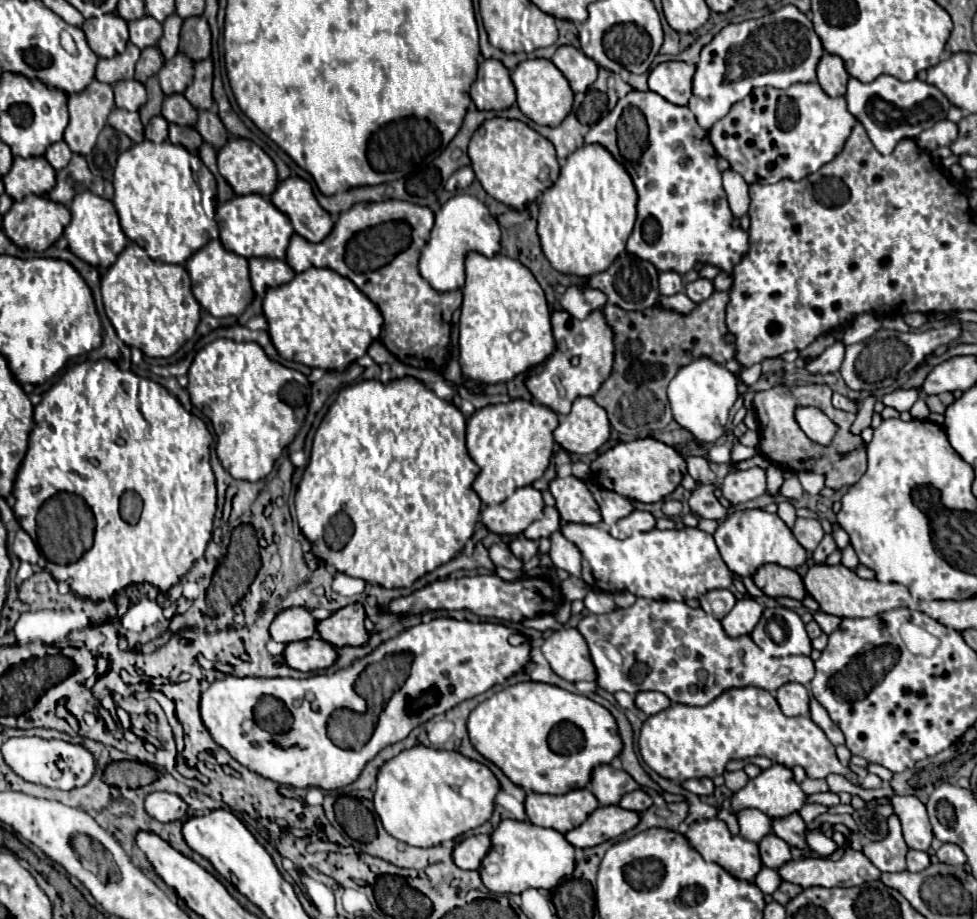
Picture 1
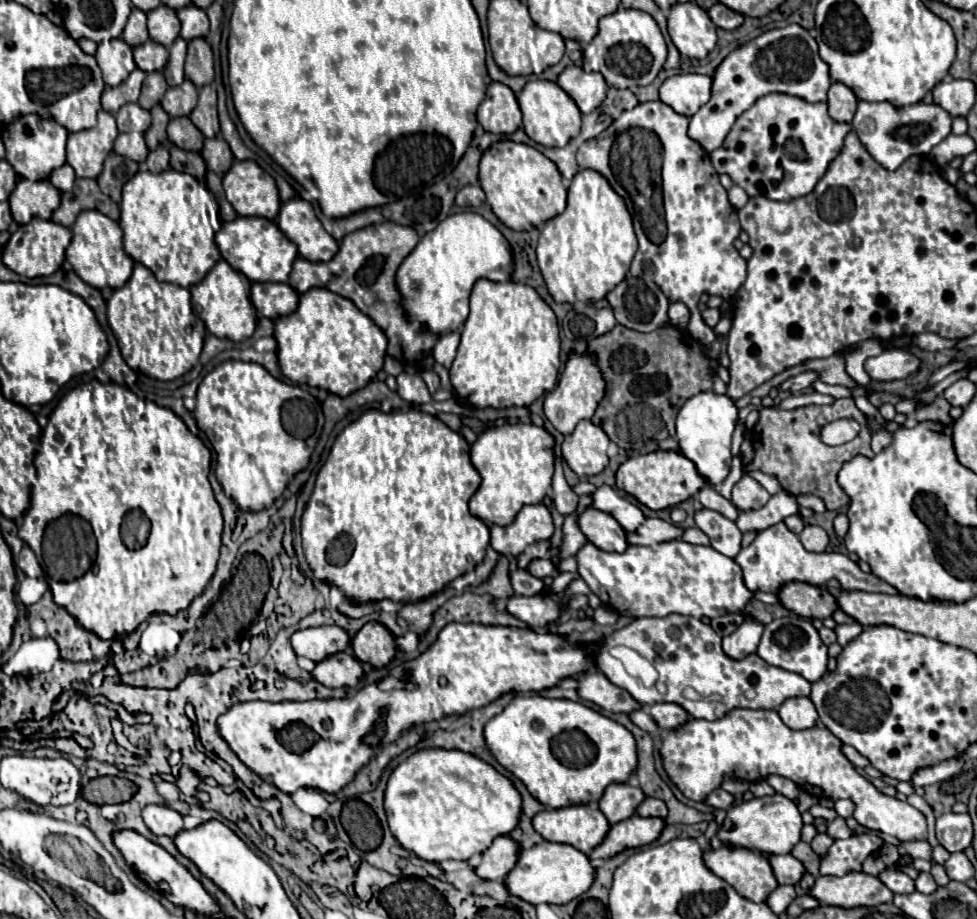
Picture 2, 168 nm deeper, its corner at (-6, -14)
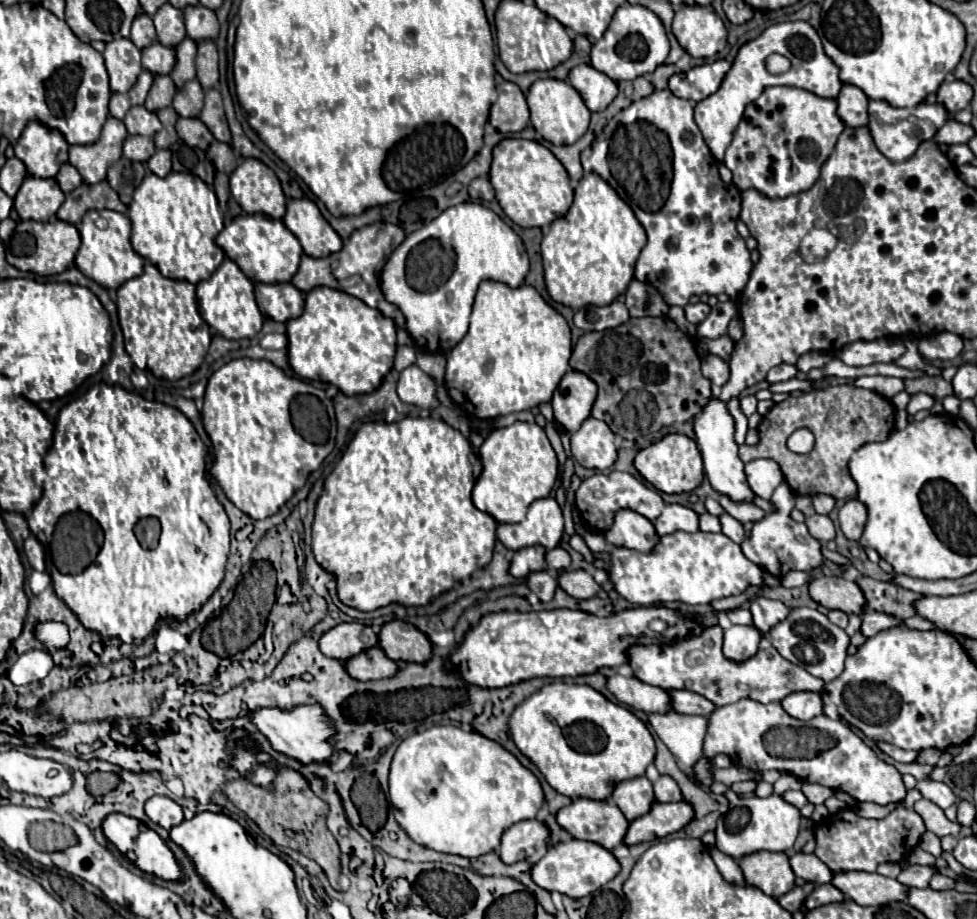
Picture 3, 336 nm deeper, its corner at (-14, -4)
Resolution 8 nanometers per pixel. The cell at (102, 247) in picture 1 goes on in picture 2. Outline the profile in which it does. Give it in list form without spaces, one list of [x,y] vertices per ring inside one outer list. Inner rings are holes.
[[[83,210],[75,224],[71,226],[73,240],[67,248],[67,260],[81,280],[85,280],[93,288],[121,288],[133,270],[133,258],[123,250],[123,230],[109,216],[97,210]]]

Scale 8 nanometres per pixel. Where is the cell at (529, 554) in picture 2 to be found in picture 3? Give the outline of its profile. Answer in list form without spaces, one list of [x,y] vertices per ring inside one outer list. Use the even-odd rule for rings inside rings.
[[[531,546],[517,550],[511,558],[509,574],[515,578],[527,578],[531,572],[539,572],[545,568],[545,548],[543,546]]]

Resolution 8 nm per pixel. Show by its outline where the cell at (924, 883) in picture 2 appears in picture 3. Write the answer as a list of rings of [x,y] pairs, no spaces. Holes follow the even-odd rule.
[[[935,874],[931,878],[931,888],[933,890],[951,890],[951,888],[955,888],[955,880],[951,880],[951,878],[943,876],[943,874]]]

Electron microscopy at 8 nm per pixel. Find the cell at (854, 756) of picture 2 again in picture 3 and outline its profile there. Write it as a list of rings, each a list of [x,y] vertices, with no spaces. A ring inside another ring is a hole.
[[[879,742],[877,746],[879,746],[885,754],[889,754],[891,758],[895,758],[897,762],[913,762],[913,760],[917,760],[917,756],[919,756],[919,752],[915,752],[915,750],[903,750],[903,748],[897,748],[897,746],[887,744],[887,742]]]

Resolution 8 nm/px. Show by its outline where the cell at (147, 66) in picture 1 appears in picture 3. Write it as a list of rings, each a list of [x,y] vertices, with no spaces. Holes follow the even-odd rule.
[[[155,76],[155,82],[153,82],[149,96],[145,100],[145,108],[149,112],[157,112],[161,108],[171,106],[175,92],[177,92],[177,88],[175,88],[175,84],[171,82],[169,76]]]

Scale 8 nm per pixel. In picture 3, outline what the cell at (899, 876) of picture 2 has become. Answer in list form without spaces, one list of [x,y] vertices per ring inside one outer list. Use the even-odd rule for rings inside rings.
[[[909,866],[907,870],[903,870],[897,880],[909,888],[927,888],[931,876],[937,872],[935,866]]]

